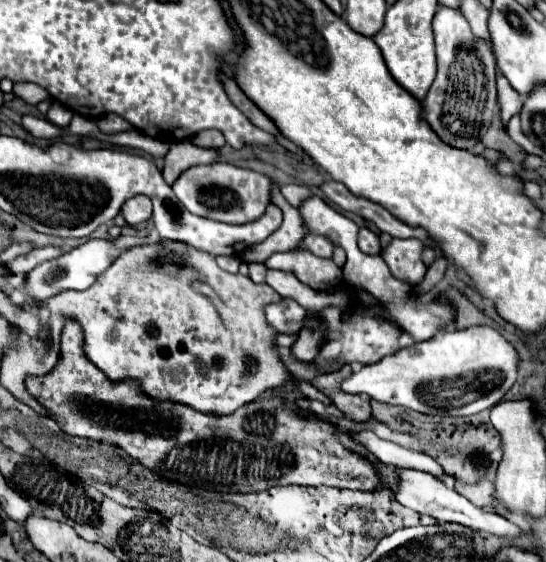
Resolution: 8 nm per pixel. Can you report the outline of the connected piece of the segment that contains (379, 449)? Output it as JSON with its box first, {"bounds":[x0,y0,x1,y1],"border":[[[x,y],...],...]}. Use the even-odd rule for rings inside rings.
{"bounds":[353,430,453,486],"border":[[[365,430],[359,434],[353,434],[361,444],[365,444],[369,448],[369,452],[383,464],[395,464],[399,468],[413,468],[413,470],[421,470],[421,472],[429,472],[441,480],[445,480],[449,486],[453,486],[453,476],[449,476],[431,456],[423,454],[423,452],[415,452],[415,450],[407,450],[395,442],[389,440],[381,440],[379,436],[375,436],[373,432]]]}

